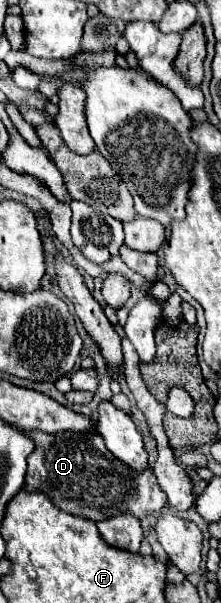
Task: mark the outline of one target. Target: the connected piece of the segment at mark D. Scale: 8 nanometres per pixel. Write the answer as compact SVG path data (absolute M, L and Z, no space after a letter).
M27 432L27 436L33 440L35 450L27 460L29 468L23 488L27 492L43 492L57 508L69 514L93 522L101 522L117 514L145 518L151 512L161 512L169 504L153 470L149 466L143 472L127 468L127 464L111 456L97 432Z

